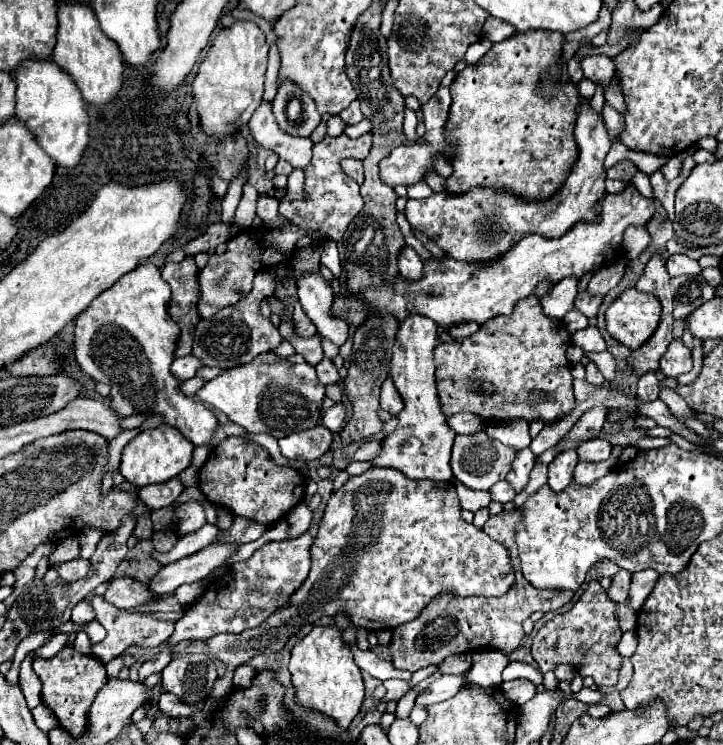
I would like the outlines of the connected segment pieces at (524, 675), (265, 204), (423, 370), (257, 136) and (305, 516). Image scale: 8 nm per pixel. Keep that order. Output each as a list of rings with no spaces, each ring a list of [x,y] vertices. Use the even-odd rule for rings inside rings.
[[[512,661],[508,663],[508,667],[504,669],[504,681],[512,681],[512,679],[528,679],[532,681],[534,685],[540,685],[542,683],[542,673],[538,669],[534,669],[532,665],[528,663],[518,663],[518,661]]]
[[[264,193],[258,197],[256,207],[258,207],[258,217],[264,221],[264,225],[276,227],[276,225],[284,223],[284,219],[278,213],[278,199],[276,197],[270,197]]]
[[[408,315],[400,321],[396,343],[392,347],[390,375],[398,393],[404,399],[404,409],[398,415],[398,427],[384,439],[384,449],[376,461],[378,467],[392,467],[402,471],[410,479],[432,479],[452,481],[450,471],[450,449],[456,433],[448,427],[436,393],[434,379],[434,347],[438,345],[436,323],[422,315]]]
[[[262,103],[260,109],[256,109],[256,113],[252,115],[248,127],[250,135],[260,147],[274,151],[276,155],[280,155],[280,159],[290,161],[294,167],[306,169],[312,158],[314,143],[309,137],[290,137],[288,133],[284,133],[272,117],[272,105]]]
[[[300,503],[300,505],[296,505],[296,509],[292,509],[292,513],[286,515],[286,521],[290,523],[288,525],[288,529],[290,529],[288,537],[294,539],[294,537],[300,537],[302,533],[308,531],[308,527],[312,523],[312,513],[306,507],[306,503]]]

